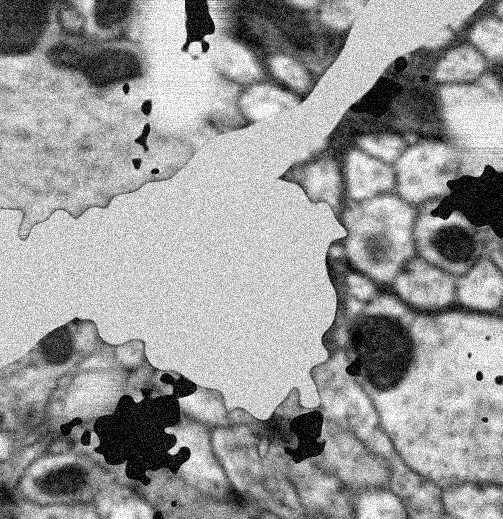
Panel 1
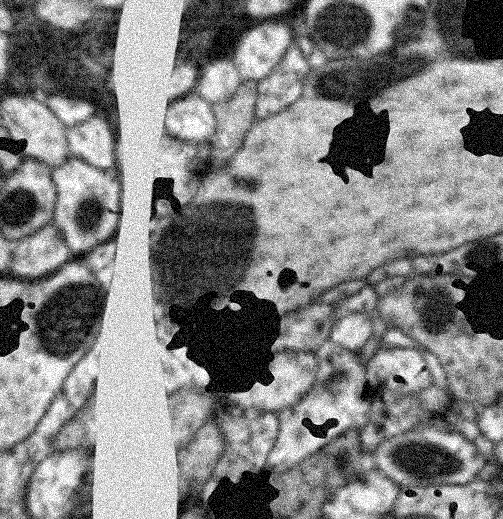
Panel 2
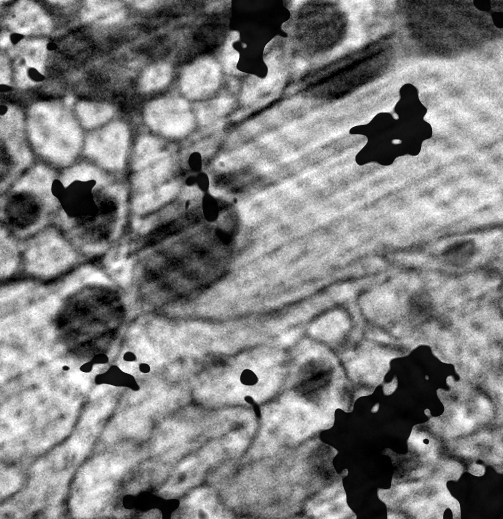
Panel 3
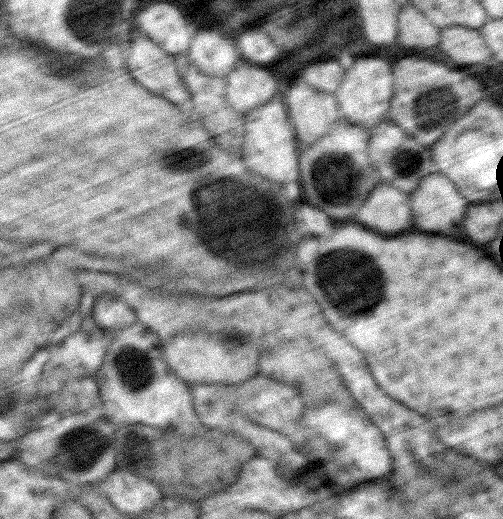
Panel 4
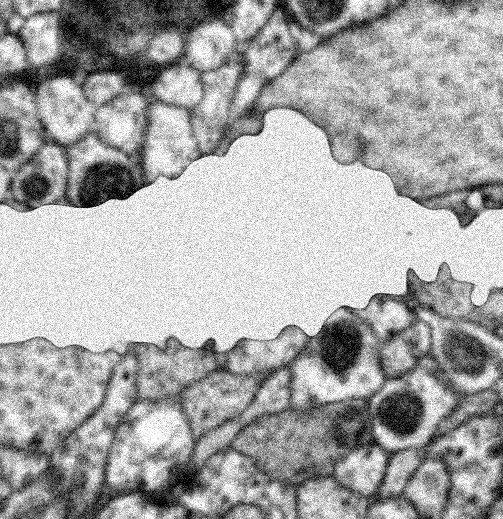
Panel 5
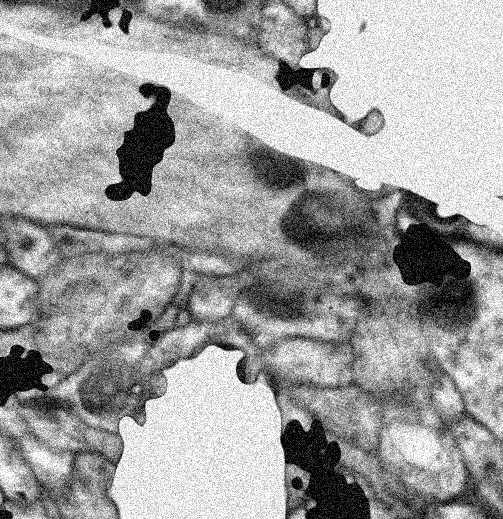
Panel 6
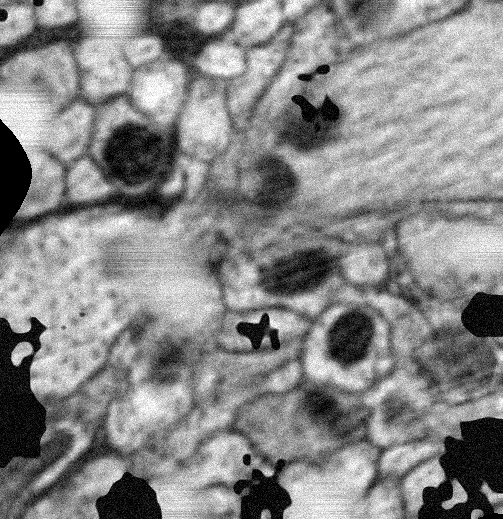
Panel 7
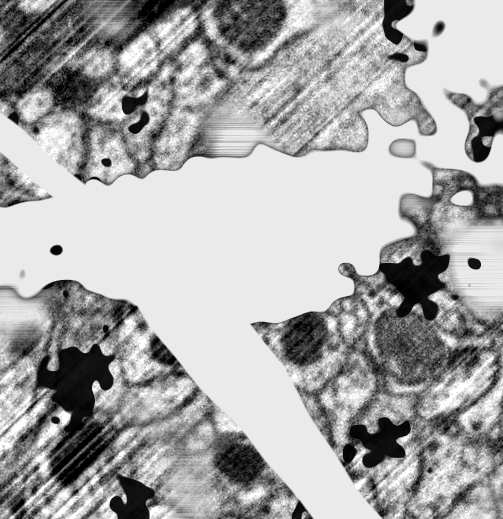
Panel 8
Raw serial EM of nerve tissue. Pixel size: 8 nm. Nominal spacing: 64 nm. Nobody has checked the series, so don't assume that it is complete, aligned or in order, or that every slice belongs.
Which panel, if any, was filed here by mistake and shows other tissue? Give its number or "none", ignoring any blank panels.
none

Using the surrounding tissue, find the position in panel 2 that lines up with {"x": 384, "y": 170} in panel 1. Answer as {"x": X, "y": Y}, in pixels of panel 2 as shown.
{"x": 76, "y": 134}

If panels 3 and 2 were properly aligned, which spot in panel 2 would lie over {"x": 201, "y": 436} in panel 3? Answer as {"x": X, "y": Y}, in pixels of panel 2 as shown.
{"x": 231, "y": 440}

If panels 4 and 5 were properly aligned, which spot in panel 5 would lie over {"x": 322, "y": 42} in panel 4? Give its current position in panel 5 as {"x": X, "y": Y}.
{"x": 101, "y": 53}

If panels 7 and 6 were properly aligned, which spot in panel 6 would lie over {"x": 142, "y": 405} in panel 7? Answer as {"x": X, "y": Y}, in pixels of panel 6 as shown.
{"x": 428, "y": 450}

